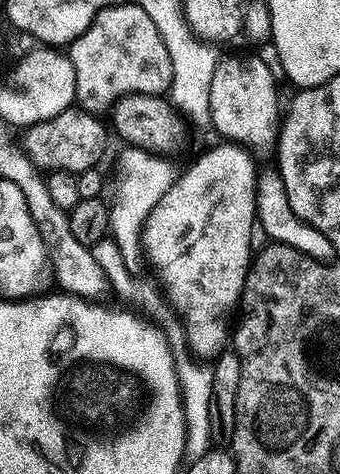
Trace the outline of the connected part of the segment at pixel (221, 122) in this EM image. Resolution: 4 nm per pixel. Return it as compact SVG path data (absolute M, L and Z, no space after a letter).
M230 55L219 58L216 73L212 73L210 98L210 123L219 131L221 138L249 149L251 152L266 151L275 146L280 130L280 107L278 111L278 83L274 80L275 68L254 55Z

